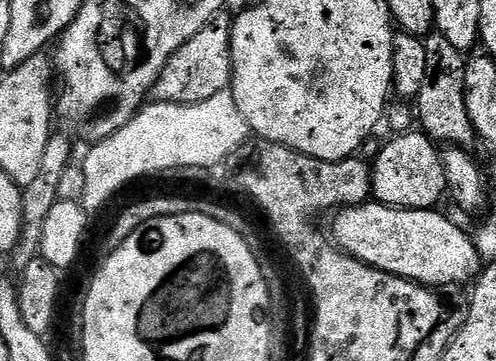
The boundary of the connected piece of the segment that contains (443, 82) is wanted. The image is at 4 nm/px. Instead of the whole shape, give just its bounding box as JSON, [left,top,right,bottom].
[414,32,477,147]

